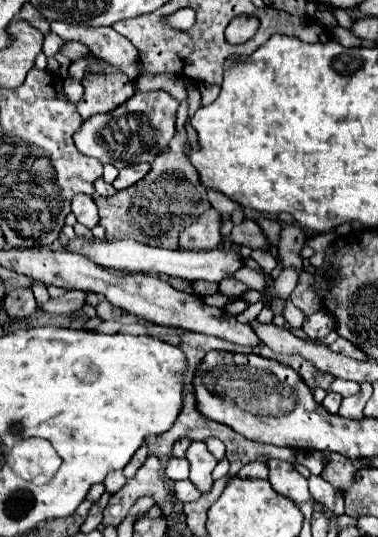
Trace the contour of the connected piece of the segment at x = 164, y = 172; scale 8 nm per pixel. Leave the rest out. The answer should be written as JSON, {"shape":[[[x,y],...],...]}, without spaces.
{"shape":[[[183,100],[177,108],[177,132],[169,142],[169,152],[155,158],[151,172],[137,184],[117,190],[113,196],[103,198],[97,196],[95,204],[99,208],[101,226],[107,230],[107,240],[113,238],[133,238],[147,246],[159,246],[167,250],[179,250],[179,232],[197,220],[197,216],[211,208],[207,200],[207,192],[203,184],[197,180],[197,172],[189,158],[183,154],[185,136],[185,120],[187,120],[187,100]]]}

